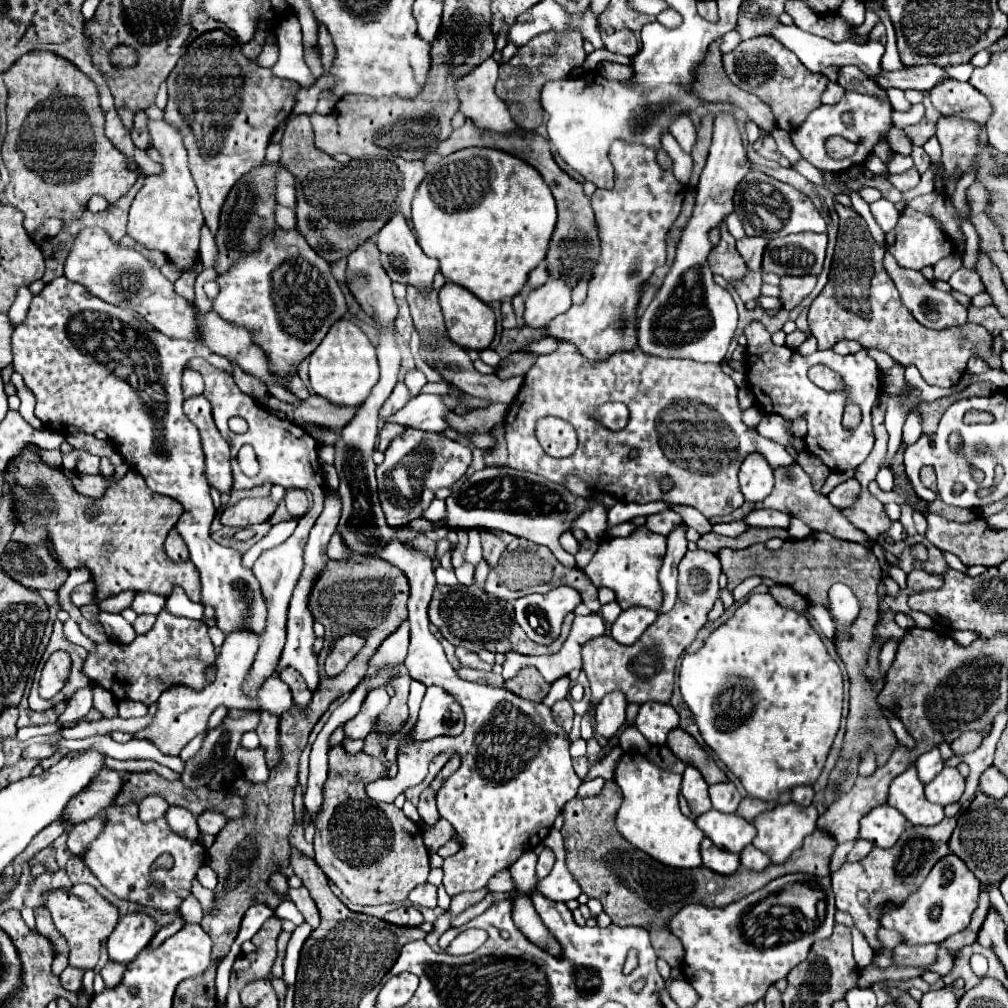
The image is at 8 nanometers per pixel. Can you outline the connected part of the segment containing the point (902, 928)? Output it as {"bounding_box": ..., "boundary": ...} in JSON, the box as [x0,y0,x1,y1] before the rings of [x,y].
{"bounding_box":[881,853,981,945],"boundary":[[[951,853],[931,869],[925,883],[903,905],[889,905],[885,909],[881,925],[901,933],[907,945],[943,943],[947,937],[963,931],[969,925],[971,913],[977,909],[979,887],[981,883],[973,871],[969,871],[969,867],[965,867],[965,863]]]}

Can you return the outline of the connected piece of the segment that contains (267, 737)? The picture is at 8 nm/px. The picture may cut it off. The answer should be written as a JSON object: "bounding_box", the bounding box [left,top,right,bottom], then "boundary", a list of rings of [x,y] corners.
{"bounding_box":[257,711,279,769],"boundary":[[[263,711],[261,713],[261,723],[257,727],[257,735],[261,739],[261,747],[267,751],[267,765],[269,769],[277,767],[279,763],[279,749],[277,749],[277,741],[279,741],[279,719],[277,715],[269,715],[269,711]]]}

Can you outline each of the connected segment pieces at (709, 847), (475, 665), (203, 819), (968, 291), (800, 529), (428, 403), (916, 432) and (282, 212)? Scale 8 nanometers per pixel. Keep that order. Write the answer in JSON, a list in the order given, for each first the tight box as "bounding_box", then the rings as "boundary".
[{"bounding_box":[701,839,739,875],"boundary":[[[703,839],[701,841],[701,857],[703,857],[703,865],[709,867],[711,871],[717,871],[721,875],[731,875],[739,869],[739,855],[719,849],[717,845],[713,845],[711,839]]]},{"bounding_box":[455,649,491,671],"boundary":[[[457,649],[455,655],[457,655],[457,659],[459,659],[463,665],[467,665],[467,667],[471,667],[471,669],[491,671],[491,665],[487,665],[485,661],[481,661],[481,657],[479,657],[477,653],[469,653],[467,649]]]},{"bounding_box":[197,811,229,835],"boundary":[[[207,811],[207,815],[199,815],[197,821],[199,821],[201,833],[217,835],[227,825],[229,819],[225,819],[225,815],[221,815],[219,811]]]},{"bounding_box":[949,267,985,299],"boundary":[[[961,267],[959,271],[955,271],[955,273],[951,275],[949,285],[951,285],[955,291],[967,295],[969,299],[973,299],[977,293],[983,293],[983,291],[985,291],[985,285],[983,285],[979,273],[977,273],[975,269],[967,269],[967,267]]]},{"bounding_box":[789,519,811,539],"boundary":[[[793,519],[793,533],[789,533],[789,535],[791,535],[791,539],[805,539],[811,535],[811,527],[799,519]]]},{"bounding_box":[385,395,449,432],"boundary":[[[419,395],[407,403],[397,415],[385,419],[387,423],[397,423],[403,427],[415,427],[423,431],[441,432],[448,428],[445,415],[449,409],[443,405],[439,395]]]},{"bounding_box":[902,413,923,448],"boundary":[[[911,413],[903,426],[902,444],[905,445],[905,448],[913,445],[921,437],[921,433],[923,433],[923,429],[921,429],[919,413]]]},{"bounding_box":[275,205,297,229],"boundary":[[[277,205],[277,207],[275,207],[275,221],[277,221],[283,229],[293,229],[295,223],[297,223],[297,221],[295,221],[295,211]]]}]

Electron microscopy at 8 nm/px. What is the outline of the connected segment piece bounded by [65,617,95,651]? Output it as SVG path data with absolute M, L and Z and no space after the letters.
M71 617L65 621L65 637L67 637L71 643L75 643L75 645L85 647L87 651L91 651L91 647L95 645L91 639L87 639L87 637L81 633L79 623L77 623L75 619L71 619Z

